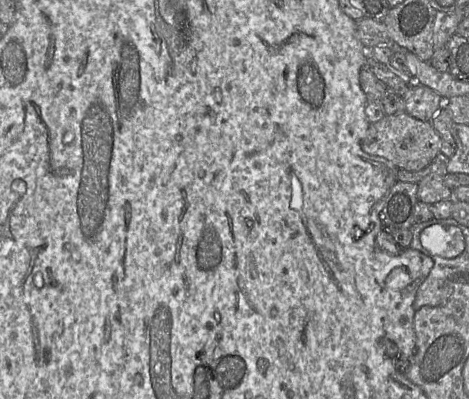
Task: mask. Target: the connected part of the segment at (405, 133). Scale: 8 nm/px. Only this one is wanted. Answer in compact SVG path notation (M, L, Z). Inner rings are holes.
M406 112L385 115L377 122L370 123L361 149L370 155L383 157L397 169L420 171L431 164L440 153L440 136L431 121L421 121Z

